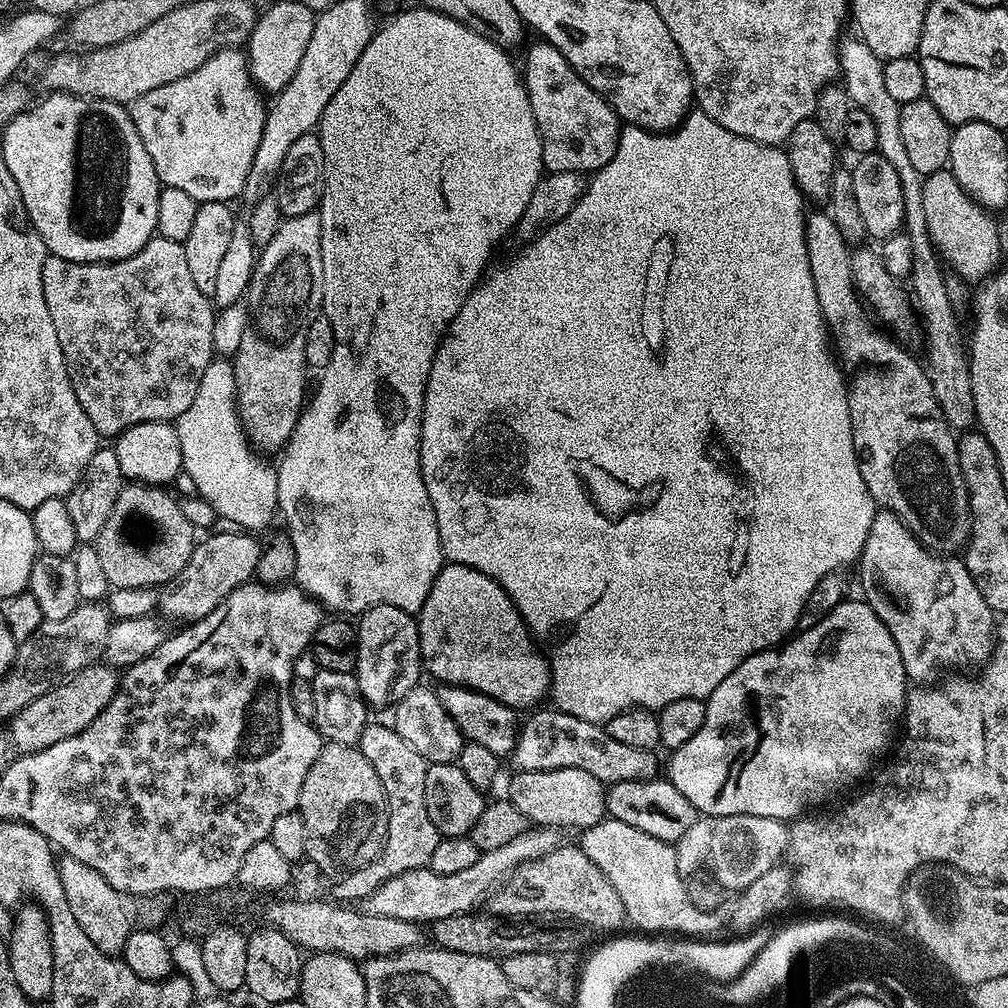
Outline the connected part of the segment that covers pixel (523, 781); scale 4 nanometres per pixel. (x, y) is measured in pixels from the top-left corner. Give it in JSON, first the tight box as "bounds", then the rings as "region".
{"bounds":[506,768,606,830],"region":[[[573,768],[534,770],[533,772],[516,772],[513,777],[513,780],[508,784],[506,799],[514,806],[518,806],[518,810],[522,810],[522,814],[533,825],[555,828],[557,830],[563,830],[563,828],[583,830],[605,819],[604,798],[606,786],[598,778],[594,778],[594,774],[586,774],[586,770],[574,770]]]}

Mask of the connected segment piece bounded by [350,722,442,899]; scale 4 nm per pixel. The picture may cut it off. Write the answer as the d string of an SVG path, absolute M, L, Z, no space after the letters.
M369 722L360 734L358 747L362 755L374 766L374 774L382 782L388 807L388 829L384 835L384 846L379 856L364 868L351 869L352 892L360 898L366 898L383 880L391 876L401 876L406 870L427 868L434 846L442 839L440 832L430 822L426 814L426 770L428 761L398 734L395 727Z

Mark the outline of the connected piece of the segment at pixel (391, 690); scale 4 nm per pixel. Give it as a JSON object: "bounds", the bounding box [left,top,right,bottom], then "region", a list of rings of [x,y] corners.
{"bounds":[354,606,421,709],"region":[[[374,606],[359,617],[356,629],[356,666],[354,675],[360,697],[369,709],[393,707],[394,701],[405,696],[421,683],[420,626],[417,617],[398,610],[398,606]]]}

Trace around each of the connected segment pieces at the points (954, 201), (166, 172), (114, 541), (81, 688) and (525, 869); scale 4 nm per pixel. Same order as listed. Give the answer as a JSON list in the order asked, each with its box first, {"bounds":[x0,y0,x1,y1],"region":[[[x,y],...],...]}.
[{"bounds":[922,170,1000,282],"region":[[[950,170],[935,172],[923,177],[922,186],[922,210],[925,211],[926,230],[932,239],[932,247],[936,249],[941,261],[953,268],[955,275],[961,281],[983,282],[997,271],[996,263],[1000,260],[1000,228],[991,211],[976,201],[962,186],[958,186],[958,178]]]},{"bounds":[132,48,266,202],"region":[[[224,48],[202,62],[198,70],[178,78],[178,82],[158,86],[158,90],[150,90],[150,94],[142,94],[132,101],[132,121],[138,130],[138,138],[142,138],[142,146],[146,146],[146,154],[150,154],[150,162],[154,162],[161,185],[182,190],[198,202],[235,201],[235,196],[239,197],[244,191],[244,183],[262,138],[266,104],[260,99],[261,93],[248,72],[247,55],[236,48]]]},{"bounds":[94,482,197,589],"region":[[[128,482],[121,488],[118,498],[114,502],[114,510],[110,510],[110,518],[106,518],[106,526],[102,526],[102,530],[96,535],[94,547],[98,550],[98,559],[102,562],[102,571],[106,574],[108,583],[113,589],[122,587],[146,587],[155,589],[157,586],[163,586],[170,583],[182,570],[182,566],[186,566],[186,562],[190,562],[190,554],[196,549],[197,543],[197,529],[192,528],[190,522],[186,522],[186,517],[183,516],[182,510],[180,509],[179,499],[177,499],[167,487],[157,486],[155,484]]]},{"bounds":[6,662,118,753],"region":[[[103,662],[96,663],[81,672],[75,672],[63,684],[42,694],[42,698],[34,698],[30,706],[26,706],[17,716],[12,717],[7,725],[9,728],[6,730],[6,736],[17,753],[46,750],[54,746],[54,742],[62,742],[86,730],[86,726],[90,726],[90,722],[94,722],[94,718],[102,714],[102,710],[112,701],[118,690],[118,672]]]},{"bounds":[490,846,626,932],"region":[[[558,846],[553,852],[537,860],[528,860],[520,864],[512,871],[512,875],[503,881],[502,886],[491,893],[491,900],[490,912],[494,916],[561,916],[578,924],[589,925],[593,929],[601,928],[604,932],[618,927],[626,920],[622,898],[618,898],[618,890],[610,886],[606,874],[602,874],[602,870],[598,870],[598,866],[594,866],[594,862],[586,858],[579,846]]]}]

